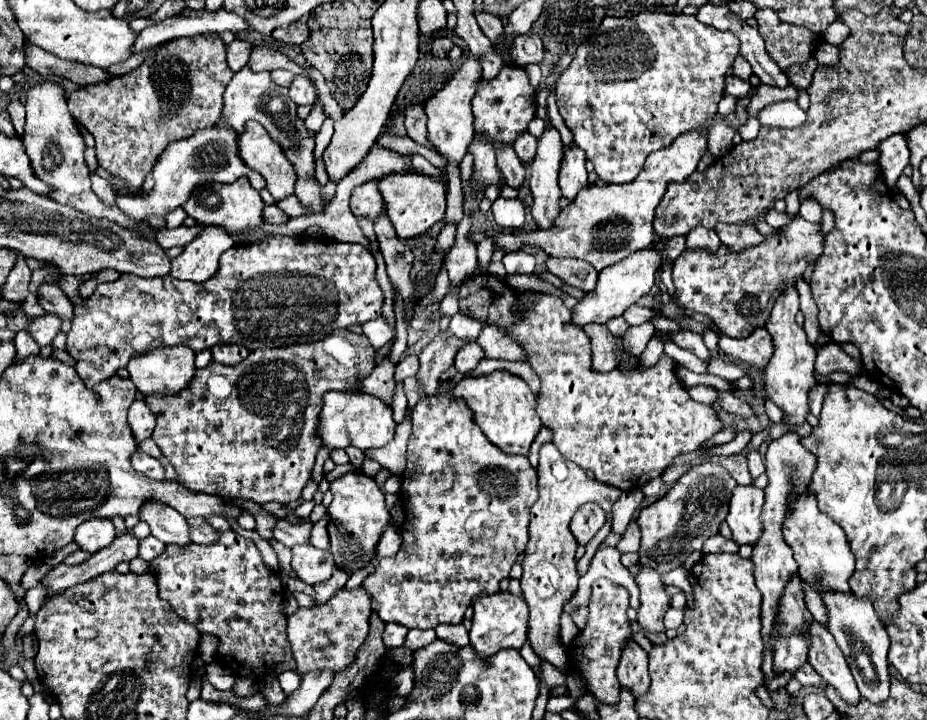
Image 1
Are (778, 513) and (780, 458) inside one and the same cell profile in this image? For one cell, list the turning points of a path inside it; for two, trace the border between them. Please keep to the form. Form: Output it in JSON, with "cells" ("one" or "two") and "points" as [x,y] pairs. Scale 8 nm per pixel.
{"cells":"one","points":[[776,485]]}

